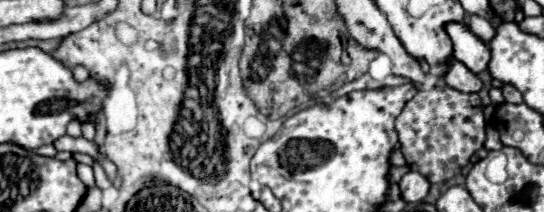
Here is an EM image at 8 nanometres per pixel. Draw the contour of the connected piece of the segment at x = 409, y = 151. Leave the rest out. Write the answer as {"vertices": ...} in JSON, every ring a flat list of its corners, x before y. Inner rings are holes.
{"vertices":[[438,84,428,92,418,92,404,106,396,118,396,130,410,170,420,172,430,184,440,184,460,174,472,154,484,146,484,106,478,94,464,94,446,84]]}

